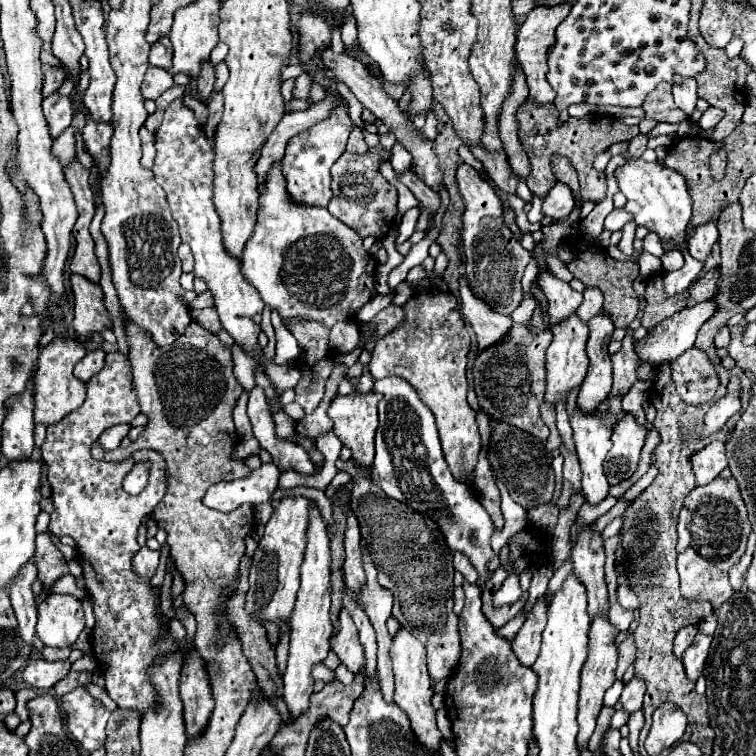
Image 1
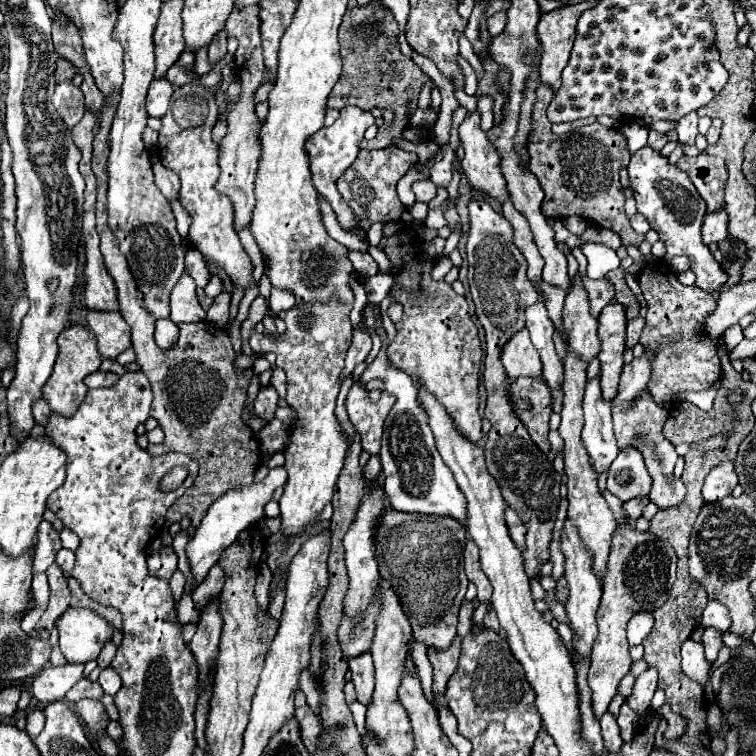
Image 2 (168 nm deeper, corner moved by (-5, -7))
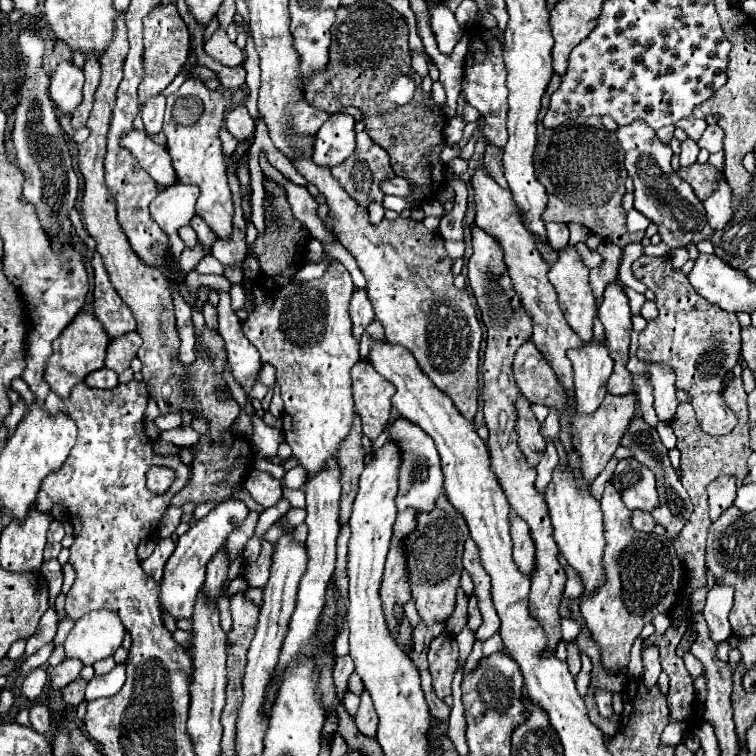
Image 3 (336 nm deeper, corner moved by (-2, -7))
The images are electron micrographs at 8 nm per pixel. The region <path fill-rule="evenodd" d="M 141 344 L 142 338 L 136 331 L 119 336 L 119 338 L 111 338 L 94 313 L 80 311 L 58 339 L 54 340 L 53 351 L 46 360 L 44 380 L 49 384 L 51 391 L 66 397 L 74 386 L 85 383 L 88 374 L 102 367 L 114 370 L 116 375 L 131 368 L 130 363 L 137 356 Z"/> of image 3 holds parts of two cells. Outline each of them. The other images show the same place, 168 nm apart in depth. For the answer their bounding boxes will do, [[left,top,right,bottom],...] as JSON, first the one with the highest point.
[[44,311,110,397],[105,331,142,375]]

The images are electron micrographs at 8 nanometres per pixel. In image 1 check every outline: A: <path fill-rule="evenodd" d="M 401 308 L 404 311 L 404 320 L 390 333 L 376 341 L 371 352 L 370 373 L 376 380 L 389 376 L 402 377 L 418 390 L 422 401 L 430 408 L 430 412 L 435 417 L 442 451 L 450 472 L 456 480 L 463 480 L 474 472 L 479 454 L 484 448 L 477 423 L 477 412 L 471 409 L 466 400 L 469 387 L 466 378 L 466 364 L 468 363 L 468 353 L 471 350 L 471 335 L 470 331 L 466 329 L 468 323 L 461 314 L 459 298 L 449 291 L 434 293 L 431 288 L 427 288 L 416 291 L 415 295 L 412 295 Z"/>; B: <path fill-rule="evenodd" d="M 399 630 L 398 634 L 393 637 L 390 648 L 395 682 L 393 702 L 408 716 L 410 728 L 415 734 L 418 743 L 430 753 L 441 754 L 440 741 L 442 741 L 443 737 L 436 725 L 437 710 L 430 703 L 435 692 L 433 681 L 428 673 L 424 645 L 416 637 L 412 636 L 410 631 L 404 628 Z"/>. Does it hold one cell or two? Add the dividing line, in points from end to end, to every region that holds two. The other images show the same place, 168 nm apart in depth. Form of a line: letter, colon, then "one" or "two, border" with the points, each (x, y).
A: one
B: one

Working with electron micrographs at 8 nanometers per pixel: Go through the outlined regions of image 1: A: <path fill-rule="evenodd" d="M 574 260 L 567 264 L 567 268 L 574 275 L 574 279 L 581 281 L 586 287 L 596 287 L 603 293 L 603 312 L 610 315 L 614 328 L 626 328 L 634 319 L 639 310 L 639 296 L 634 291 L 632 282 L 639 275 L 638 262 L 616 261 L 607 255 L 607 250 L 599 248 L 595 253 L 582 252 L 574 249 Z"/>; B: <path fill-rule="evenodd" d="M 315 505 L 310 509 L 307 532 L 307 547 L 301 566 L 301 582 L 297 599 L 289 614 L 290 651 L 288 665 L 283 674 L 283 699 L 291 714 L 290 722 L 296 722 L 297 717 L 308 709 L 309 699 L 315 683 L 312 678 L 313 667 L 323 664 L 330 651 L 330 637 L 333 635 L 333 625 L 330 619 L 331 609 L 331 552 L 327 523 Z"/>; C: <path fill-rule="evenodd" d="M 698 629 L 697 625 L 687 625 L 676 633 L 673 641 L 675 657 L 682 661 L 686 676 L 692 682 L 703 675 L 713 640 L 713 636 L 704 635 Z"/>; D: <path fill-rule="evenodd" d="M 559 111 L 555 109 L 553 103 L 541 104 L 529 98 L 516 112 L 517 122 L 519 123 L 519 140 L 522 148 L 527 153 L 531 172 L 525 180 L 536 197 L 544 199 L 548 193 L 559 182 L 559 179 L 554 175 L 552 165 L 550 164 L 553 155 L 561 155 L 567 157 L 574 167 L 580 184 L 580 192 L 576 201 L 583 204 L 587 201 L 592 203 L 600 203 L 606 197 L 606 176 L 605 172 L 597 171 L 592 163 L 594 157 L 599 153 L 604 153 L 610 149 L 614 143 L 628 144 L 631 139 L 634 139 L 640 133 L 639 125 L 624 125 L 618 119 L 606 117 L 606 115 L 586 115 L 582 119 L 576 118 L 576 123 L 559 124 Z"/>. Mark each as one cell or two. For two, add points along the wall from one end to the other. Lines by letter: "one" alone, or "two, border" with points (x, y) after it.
A: one
B: one
C: two, border (699, 632), (691, 640), (681, 659)
D: one

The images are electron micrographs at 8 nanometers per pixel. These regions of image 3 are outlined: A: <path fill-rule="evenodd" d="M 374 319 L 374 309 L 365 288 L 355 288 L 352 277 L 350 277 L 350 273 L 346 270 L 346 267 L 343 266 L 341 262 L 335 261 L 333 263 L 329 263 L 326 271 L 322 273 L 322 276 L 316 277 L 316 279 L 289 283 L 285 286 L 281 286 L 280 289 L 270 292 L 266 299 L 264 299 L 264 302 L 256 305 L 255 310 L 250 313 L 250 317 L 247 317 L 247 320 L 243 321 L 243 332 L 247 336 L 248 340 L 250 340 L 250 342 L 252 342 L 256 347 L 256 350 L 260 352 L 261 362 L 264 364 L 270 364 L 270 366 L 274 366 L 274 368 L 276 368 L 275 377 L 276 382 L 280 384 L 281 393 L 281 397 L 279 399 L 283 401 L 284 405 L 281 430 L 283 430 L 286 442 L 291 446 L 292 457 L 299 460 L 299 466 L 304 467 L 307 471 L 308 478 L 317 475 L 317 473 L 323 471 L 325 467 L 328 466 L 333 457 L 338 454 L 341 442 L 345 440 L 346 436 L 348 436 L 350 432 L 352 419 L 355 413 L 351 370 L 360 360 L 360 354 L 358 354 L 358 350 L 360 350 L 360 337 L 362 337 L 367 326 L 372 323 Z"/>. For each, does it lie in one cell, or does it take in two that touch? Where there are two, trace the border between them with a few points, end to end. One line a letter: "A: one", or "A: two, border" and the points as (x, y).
A: two, border (354, 286), (347, 311), (352, 325), (352, 334), (358, 341)

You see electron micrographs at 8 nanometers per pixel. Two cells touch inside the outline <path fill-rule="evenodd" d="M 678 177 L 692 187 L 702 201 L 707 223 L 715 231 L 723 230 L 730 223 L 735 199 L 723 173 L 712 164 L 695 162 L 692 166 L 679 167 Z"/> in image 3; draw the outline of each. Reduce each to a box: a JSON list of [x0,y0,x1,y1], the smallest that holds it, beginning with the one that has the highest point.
[[678,162,721,201],[702,173,734,230]]

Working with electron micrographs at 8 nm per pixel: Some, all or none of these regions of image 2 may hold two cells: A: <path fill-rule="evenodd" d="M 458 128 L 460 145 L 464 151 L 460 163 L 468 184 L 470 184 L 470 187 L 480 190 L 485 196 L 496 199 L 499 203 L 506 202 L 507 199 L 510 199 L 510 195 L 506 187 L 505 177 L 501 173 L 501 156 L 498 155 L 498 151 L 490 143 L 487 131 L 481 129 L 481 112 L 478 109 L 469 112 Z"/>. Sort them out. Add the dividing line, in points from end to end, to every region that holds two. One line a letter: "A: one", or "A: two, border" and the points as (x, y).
A: one

